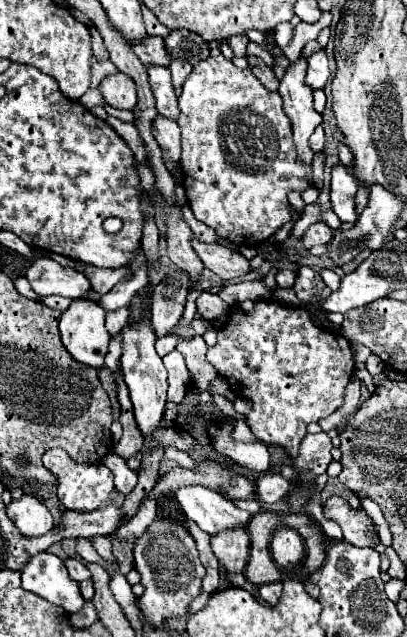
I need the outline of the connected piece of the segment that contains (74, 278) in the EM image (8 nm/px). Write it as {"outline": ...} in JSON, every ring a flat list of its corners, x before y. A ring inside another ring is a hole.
{"outline":[[50,257,36,259,28,267,26,277,30,281,30,287,40,297,62,295,68,299,82,299,92,291,92,285,84,273,78,273,74,269,66,269]]}

